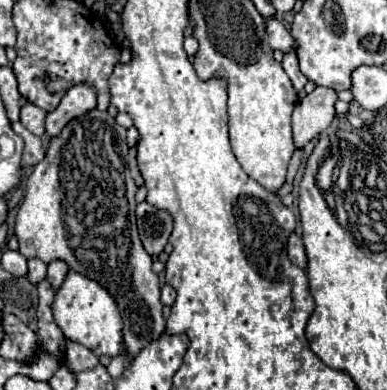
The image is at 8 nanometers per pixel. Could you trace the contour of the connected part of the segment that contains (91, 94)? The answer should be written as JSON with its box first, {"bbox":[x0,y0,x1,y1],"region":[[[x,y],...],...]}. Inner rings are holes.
{"bbox":[45,83,97,137],"region":[[[79,83],[65,93],[65,97],[61,99],[61,103],[55,111],[47,113],[45,129],[51,137],[57,137],[71,119],[75,119],[95,107],[97,107],[97,93],[87,83]]]}

